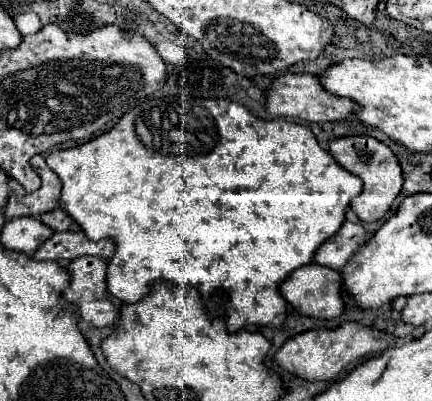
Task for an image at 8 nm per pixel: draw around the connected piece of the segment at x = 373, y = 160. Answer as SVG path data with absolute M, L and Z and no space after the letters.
M344 136L344 138L336 138L330 142L330 150L328 150L334 160L346 168L348 172L360 176L364 180L364 190L358 198L354 198L350 202L350 208L358 214L360 220L364 222L376 222L382 220L388 212L388 208L392 206L394 198L400 194L402 188L402 168L398 164L398 158L394 156L394 152L382 144L380 140L372 138L372 136Z

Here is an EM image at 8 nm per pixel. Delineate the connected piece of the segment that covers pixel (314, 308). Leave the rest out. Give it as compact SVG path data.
M306 264L300 266L298 270L294 270L284 282L282 282L282 298L292 306L292 310L296 310L298 314L310 316L310 318L336 318L340 316L340 312L346 308L344 298L342 298L342 290L340 290L340 274L332 268L320 266L320 264Z

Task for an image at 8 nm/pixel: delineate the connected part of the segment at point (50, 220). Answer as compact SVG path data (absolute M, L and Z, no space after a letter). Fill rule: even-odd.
M56 208L54 212L42 214L40 220L42 220L44 224L48 224L54 232L64 232L64 230L74 230L74 232L78 232L78 230L80 230L80 226L78 226L62 208Z

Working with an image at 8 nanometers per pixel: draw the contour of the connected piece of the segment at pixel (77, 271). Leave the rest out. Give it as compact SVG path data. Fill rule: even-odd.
M82 256L66 268L70 272L70 286L62 292L64 302L76 306L84 322L92 326L112 326L118 320L118 306L106 296L106 262Z

